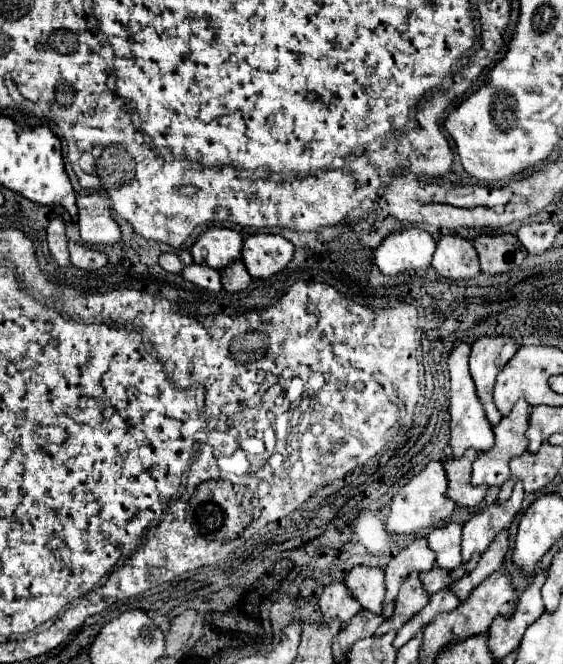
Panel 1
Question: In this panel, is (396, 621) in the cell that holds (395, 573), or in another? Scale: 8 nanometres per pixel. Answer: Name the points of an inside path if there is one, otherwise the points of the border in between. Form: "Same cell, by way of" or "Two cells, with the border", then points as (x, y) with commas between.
Two cells, with the border (395, 601), (397, 599), (399, 590), (403, 585), (403, 582), (406, 580), (406, 577), (409, 577), (410, 573), (413, 572), (416, 572), (420, 575)

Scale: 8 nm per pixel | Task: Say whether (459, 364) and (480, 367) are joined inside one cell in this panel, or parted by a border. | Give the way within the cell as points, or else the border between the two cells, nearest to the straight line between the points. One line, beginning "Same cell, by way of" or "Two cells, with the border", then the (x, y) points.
Two cells, with the border (470, 345), (470, 373), (476, 386), (477, 396), (483, 405), (485, 416), (493, 427)

